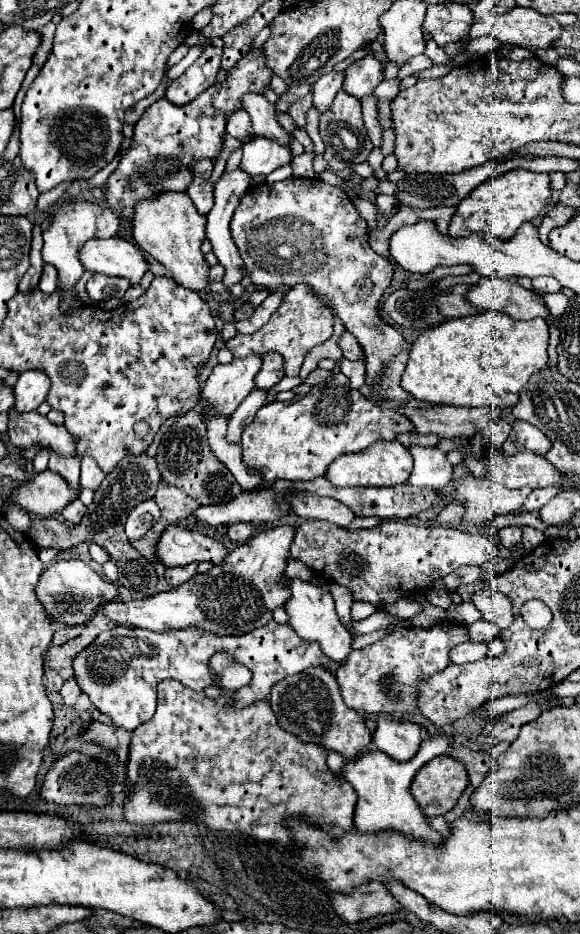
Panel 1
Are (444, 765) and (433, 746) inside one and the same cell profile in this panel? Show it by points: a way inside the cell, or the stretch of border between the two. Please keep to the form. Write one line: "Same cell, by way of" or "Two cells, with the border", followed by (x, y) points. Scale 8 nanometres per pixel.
Two cells, with the border (428, 817), (421, 812), (419, 804), (413, 798), (410, 785), (415, 774), (425, 764), (428, 764), (433, 758), (449, 754)

